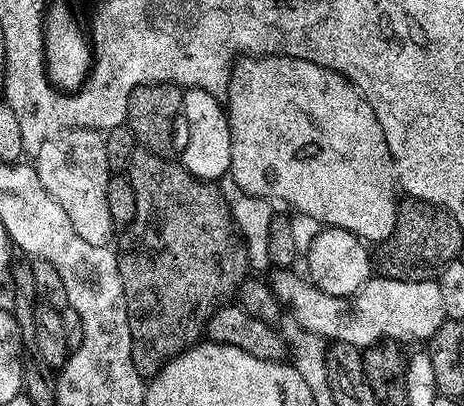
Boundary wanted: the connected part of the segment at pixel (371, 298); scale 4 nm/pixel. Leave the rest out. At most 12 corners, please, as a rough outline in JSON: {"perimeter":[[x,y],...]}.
{"perimeter":[[280,271],[270,284],[311,332],[361,351],[427,343],[436,279],[373,275],[348,297]]}

